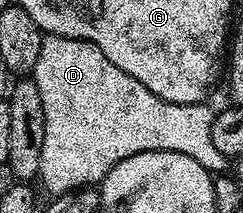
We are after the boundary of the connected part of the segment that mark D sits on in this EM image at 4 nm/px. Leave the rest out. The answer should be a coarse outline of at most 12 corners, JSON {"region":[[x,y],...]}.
{"region":[[45,35],[31,78],[59,197],[147,151],[225,170],[217,112],[171,103],[93,43]]}

